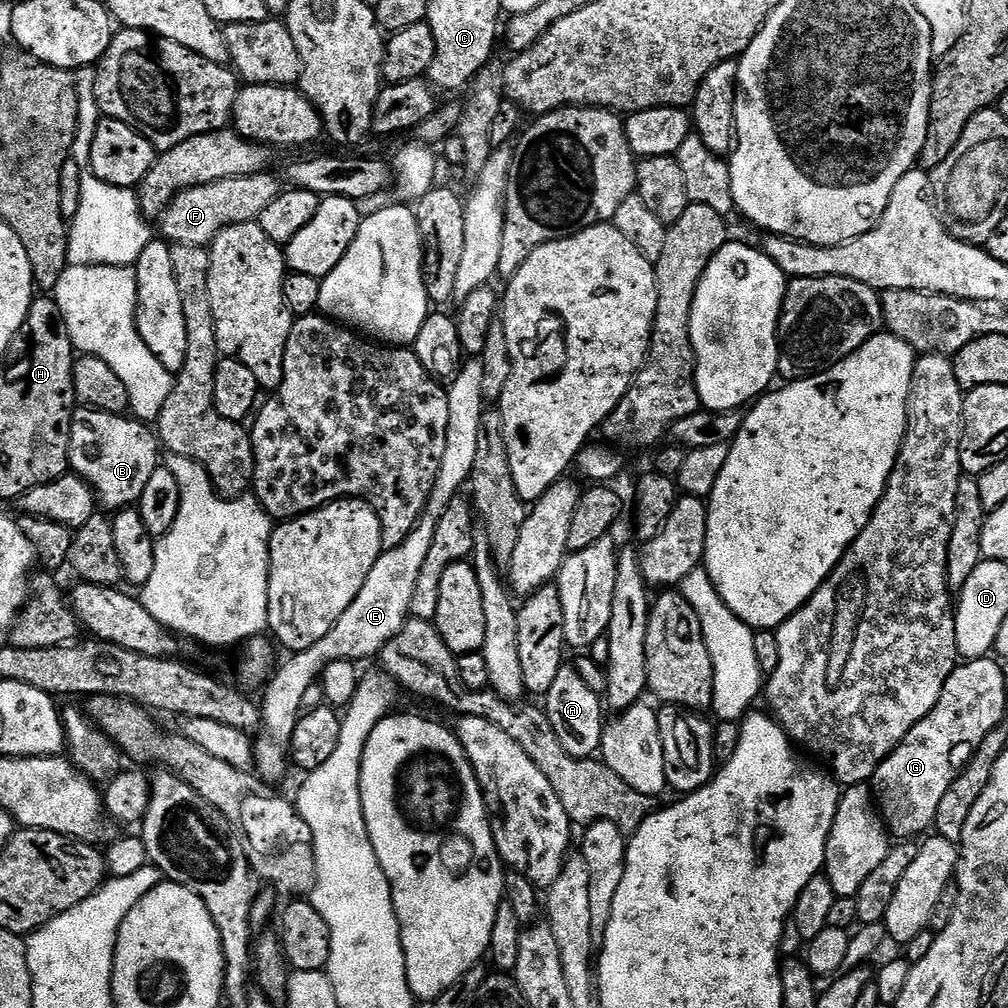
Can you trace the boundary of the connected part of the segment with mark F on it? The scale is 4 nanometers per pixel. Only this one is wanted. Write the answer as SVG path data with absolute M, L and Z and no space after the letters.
M265 170L252 176L235 176L187 188L173 198L170 206L161 214L159 235L169 245L185 244L203 248L211 245L212 239L230 226L259 221L262 210L266 210L266 206L270 206L270 202L274 202L274 198L278 198L282 191L279 178L270 173Z

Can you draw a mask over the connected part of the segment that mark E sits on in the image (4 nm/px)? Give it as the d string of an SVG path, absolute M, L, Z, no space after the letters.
M465 359L446 391L450 406L450 426L446 426L446 454L442 454L442 466L438 470L434 490L424 506L420 521L401 544L381 551L378 562L374 562L374 570L370 570L362 590L358 590L358 598L354 598L346 614L342 614L342 618L334 622L334 630L330 630L326 638L314 642L314 646L291 653L287 657L289 660L273 671L263 689L264 700L259 701L262 731L254 744L254 772L265 782L277 782L290 769L289 745L292 743L294 726L304 712L302 698L306 690L319 681L326 666L339 660L361 662L360 660L368 660L371 656L372 659L379 657L386 642L399 634L410 619L410 598L414 596L414 585L418 582L422 562L426 562L430 542L434 542L436 524L442 518L446 506L457 499L459 492L456 491L463 484L465 487L472 478L478 447L478 426L486 411L486 401L482 394L482 359Z

